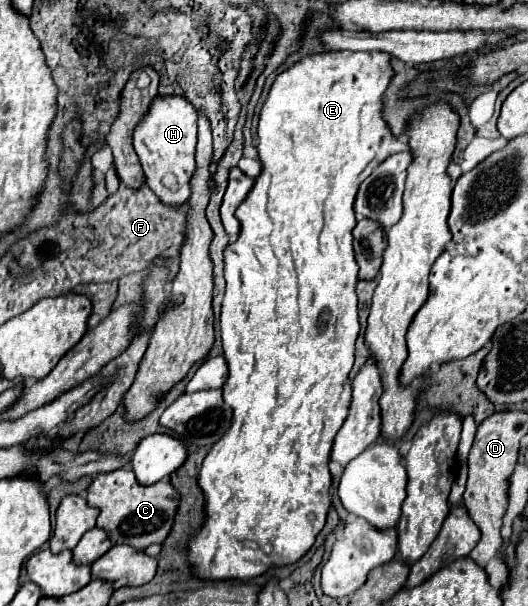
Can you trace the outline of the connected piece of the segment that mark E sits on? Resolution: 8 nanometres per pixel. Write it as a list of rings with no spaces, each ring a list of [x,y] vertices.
[[[322,52],[314,56],[302,58],[298,64],[282,72],[264,102],[260,124],[258,124],[258,154],[262,160],[262,174],[258,176],[252,192],[238,208],[236,216],[242,224],[242,232],[236,244],[230,244],[224,252],[224,278],[226,292],[222,300],[222,316],[220,316],[220,332],[222,332],[222,348],[228,364],[228,380],[222,386],[224,402],[232,408],[232,422],[228,432],[212,446],[208,456],[202,462],[198,474],[198,486],[204,494],[204,514],[206,520],[194,538],[188,542],[188,562],[192,566],[192,574],[200,580],[252,580],[262,576],[274,566],[288,566],[298,562],[316,542],[316,536],[326,524],[326,516],[330,510],[330,486],[332,474],[328,470],[330,450],[336,432],[344,424],[348,416],[348,406],[352,400],[352,388],[348,374],[354,364],[354,342],[360,332],[358,324],[358,308],[356,308],[356,292],[354,286],[358,282],[358,264],[354,260],[352,250],[352,230],[356,226],[354,216],[354,198],[358,186],[372,174],[372,170],[396,152],[410,151],[410,146],[402,140],[396,140],[386,122],[382,120],[382,94],[386,92],[394,72],[390,66],[390,54],[386,52]]]

